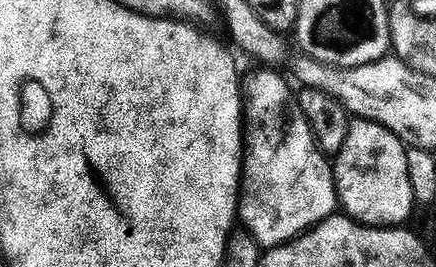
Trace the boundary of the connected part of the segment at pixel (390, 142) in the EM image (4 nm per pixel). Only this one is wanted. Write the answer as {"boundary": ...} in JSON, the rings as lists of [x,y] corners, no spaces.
{"boundary":[[[350,122],[347,141],[343,141],[343,149],[335,159],[335,174],[337,198],[344,214],[367,227],[401,227],[408,224],[405,222],[412,217],[413,211],[418,210],[415,189],[412,188],[411,168],[408,165],[406,140],[382,123]]]}

